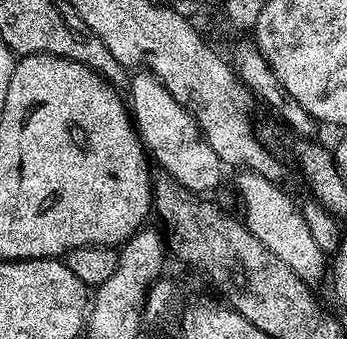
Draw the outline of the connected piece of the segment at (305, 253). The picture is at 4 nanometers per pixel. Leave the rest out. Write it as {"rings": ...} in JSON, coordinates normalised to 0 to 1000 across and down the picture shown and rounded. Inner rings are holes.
{"rings":[[[720,504],[692,507],[692,522],[677,534],[677,558],[689,566],[689,593],[700,602],[695,649],[712,678],[732,693],[844,811],[856,811],[888,835],[934,826],[937,749],[925,729],[914,729],[902,690],[890,681],[890,658],[879,658],[865,596],[850,596],[833,572],[821,569],[795,537],[758,522],[749,510]],[[931,794],[931,805],[928,805]]]}

